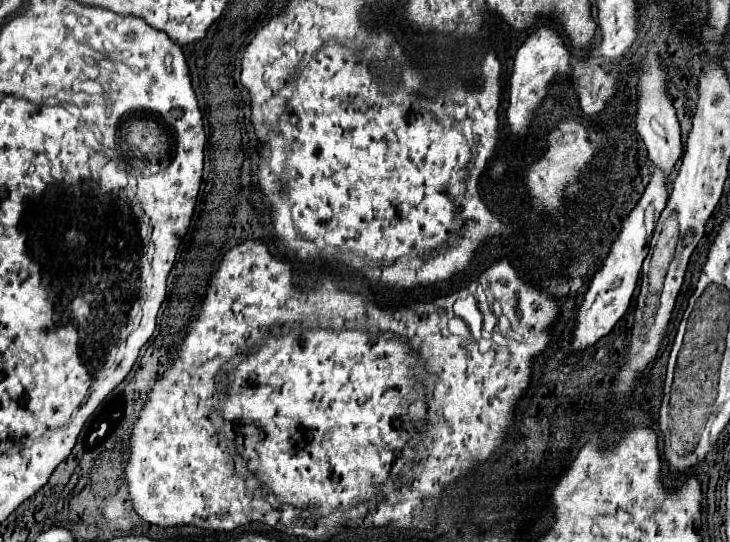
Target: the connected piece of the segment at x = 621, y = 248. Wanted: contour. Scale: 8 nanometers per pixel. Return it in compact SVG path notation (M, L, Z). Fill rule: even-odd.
M655 170L643 198L633 208L629 218L623 222L623 228L621 228L619 236L615 238L611 252L603 260L599 272L593 276L591 286L583 298L583 304L577 310L577 324L575 324L573 342L571 342L573 350L583 350L583 348L595 344L599 338L607 336L611 332L611 328L627 312L627 308L631 304L633 290L637 286L637 278L641 274L641 264L649 252L649 248L647 248L649 240L655 232L657 220L659 220L665 204L667 204L667 186L665 184L667 184L667 178L661 174L661 170Z

